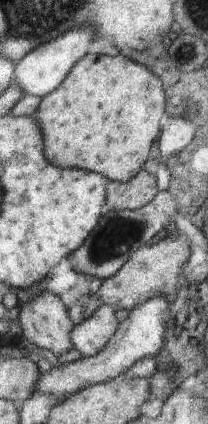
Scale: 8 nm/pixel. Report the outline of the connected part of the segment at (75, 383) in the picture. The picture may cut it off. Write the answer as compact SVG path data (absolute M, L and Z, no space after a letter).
M155 296L134 307L97 355L83 356L74 362L56 363L38 379L35 393L49 394L59 401L65 400L83 388L114 380L140 359L157 355L164 345L168 307L169 303L162 296Z

